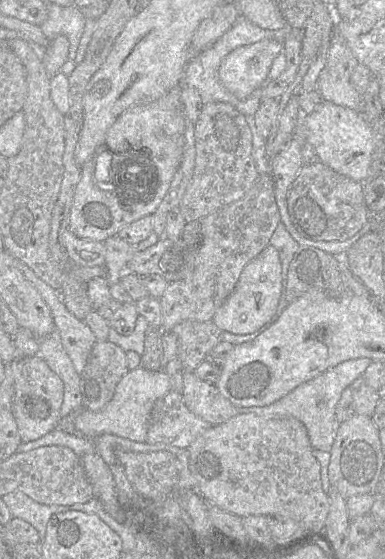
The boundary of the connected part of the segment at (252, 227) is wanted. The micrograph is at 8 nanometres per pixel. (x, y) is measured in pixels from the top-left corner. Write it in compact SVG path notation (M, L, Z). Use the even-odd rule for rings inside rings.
M258 173L252 187L238 201L198 220L187 222L181 238L194 253L194 265L184 279L170 282L159 299L162 311L161 332L171 332L177 324L184 321L211 321L217 309L234 290L244 267L269 245L280 222L280 212L275 198L275 181L270 173Z

